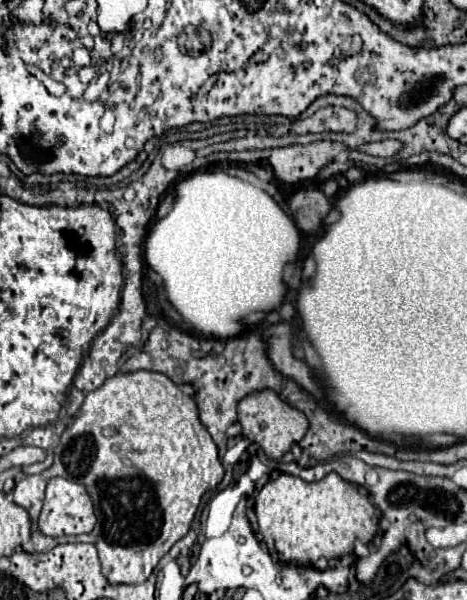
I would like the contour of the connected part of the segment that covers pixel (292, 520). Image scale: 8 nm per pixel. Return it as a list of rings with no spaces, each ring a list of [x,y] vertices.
[[[337,472],[327,474],[319,482],[305,482],[293,474],[279,474],[257,494],[255,514],[259,534],[273,560],[299,560],[305,564],[313,564],[319,558],[341,558],[353,552],[355,540],[371,542],[379,524],[369,496],[351,482],[345,482]]]

